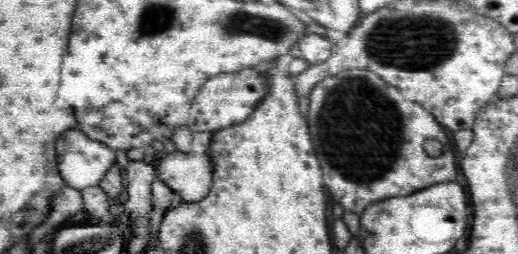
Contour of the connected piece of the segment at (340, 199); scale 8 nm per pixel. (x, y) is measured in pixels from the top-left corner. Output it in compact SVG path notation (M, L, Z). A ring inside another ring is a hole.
M351 67L335 75L327 75L311 89L308 97L310 103L305 119L308 121L314 150L319 154L323 182L333 202L339 203L345 212L361 216L375 201L395 196L409 196L413 192L456 180L456 148L449 142L437 119L419 104L405 100L401 89L389 84L371 69ZM427 140L437 140L443 145L441 156L429 156L425 152L423 146Z

